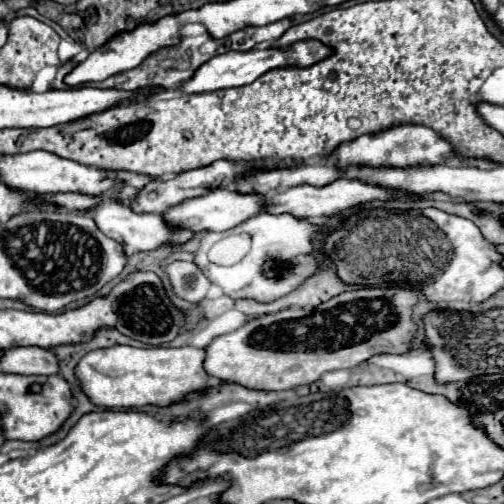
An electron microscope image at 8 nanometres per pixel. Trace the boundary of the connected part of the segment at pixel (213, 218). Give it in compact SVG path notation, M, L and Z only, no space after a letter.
M217 188L207 192L205 196L197 196L191 200L185 200L179 206L169 208L163 218L169 220L175 226L181 228L189 228L193 232L201 232L201 230L211 230L211 232L223 232L223 230L231 230L237 224L257 216L265 212L265 196L241 196L241 192L233 192L229 188Z

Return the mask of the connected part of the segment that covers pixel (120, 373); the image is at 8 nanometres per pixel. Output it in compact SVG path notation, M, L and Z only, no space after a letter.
M111 346L105 350L89 352L77 364L77 376L83 392L97 406L105 408L141 408L145 404L171 406L183 402L187 394L205 392L209 388L209 374L201 360L205 360L203 348L133 348Z

